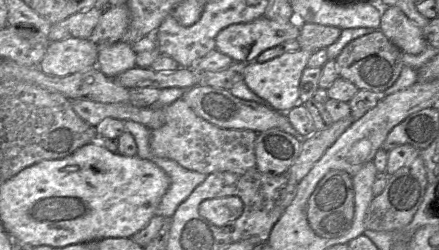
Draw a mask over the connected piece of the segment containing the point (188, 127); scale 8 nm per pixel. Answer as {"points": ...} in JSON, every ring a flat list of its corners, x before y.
{"points":[[179,98,172,104,161,108,166,115,166,122,162,127,151,130,150,136,150,149,155,156,174,160,186,169,206,175,224,171,243,174,256,168,256,132,248,129,223,129,211,124,197,115,183,98]]}

